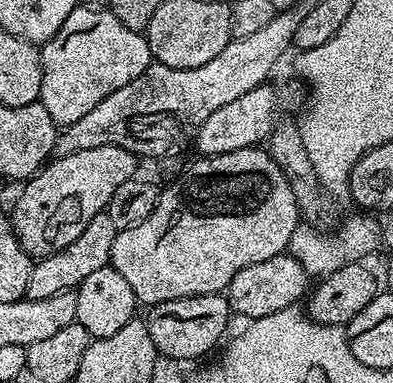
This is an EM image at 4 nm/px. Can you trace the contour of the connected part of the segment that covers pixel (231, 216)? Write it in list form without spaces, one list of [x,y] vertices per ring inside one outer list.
[[[249,146],[197,160],[199,162],[187,168],[183,178],[176,179],[171,186],[161,187],[156,208],[152,208],[148,220],[119,230],[116,240],[112,240],[110,265],[124,276],[143,307],[188,296],[223,293],[240,268],[249,268],[251,264],[260,264],[260,260],[272,260],[272,256],[287,253],[292,236],[300,229],[292,184],[288,176],[284,176],[280,164],[272,160],[269,149]]]

